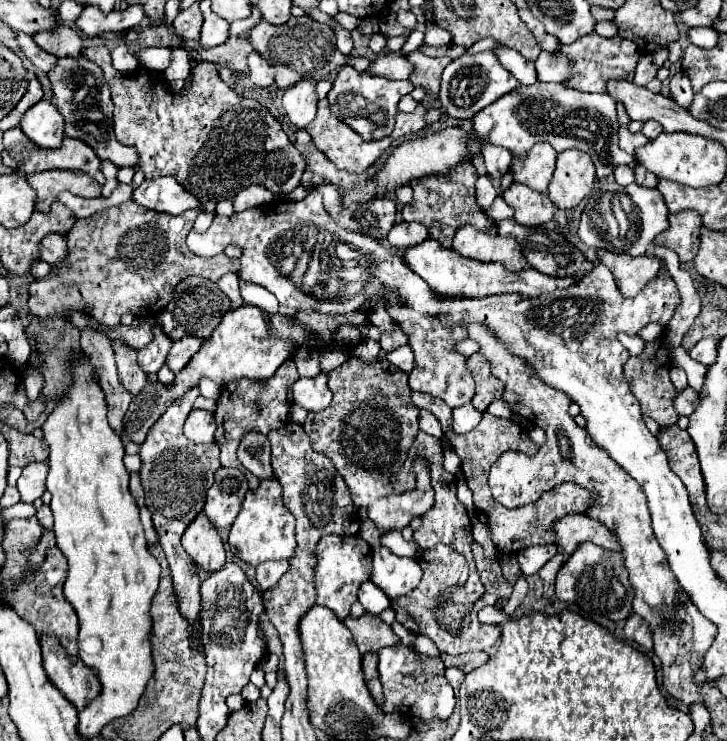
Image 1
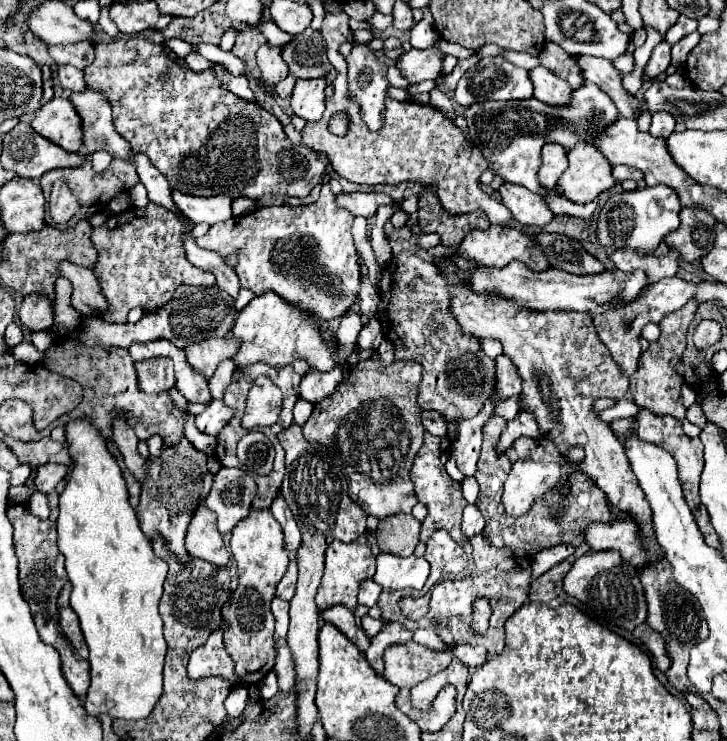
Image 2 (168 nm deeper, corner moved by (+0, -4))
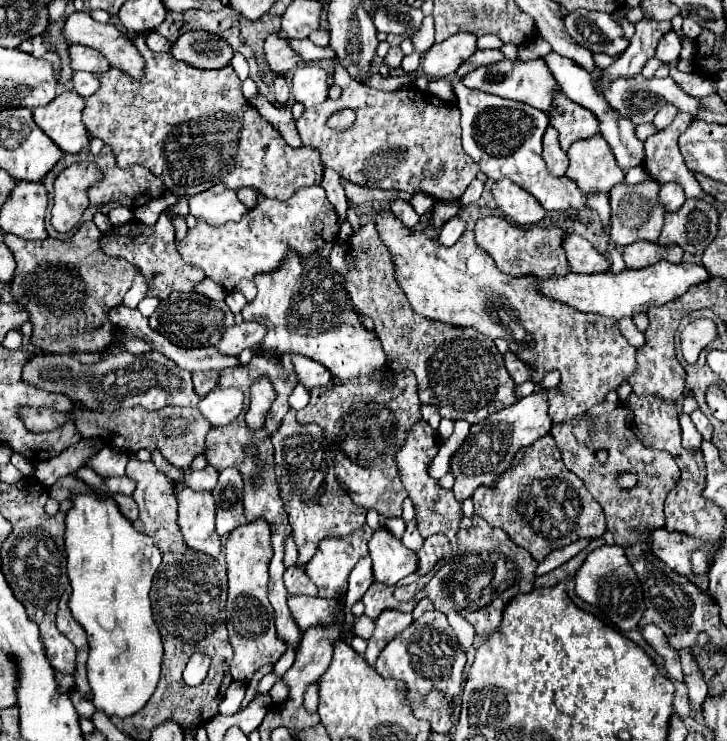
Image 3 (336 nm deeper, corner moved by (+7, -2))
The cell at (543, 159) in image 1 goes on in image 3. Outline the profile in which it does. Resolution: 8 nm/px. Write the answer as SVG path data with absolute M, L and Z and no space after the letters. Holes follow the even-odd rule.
M548 126L546 134L544 134L544 150L542 150L542 158L548 166L548 172L554 176L564 176L566 168L568 168L568 156L564 152L562 156L562 148L558 144L558 134L552 126Z

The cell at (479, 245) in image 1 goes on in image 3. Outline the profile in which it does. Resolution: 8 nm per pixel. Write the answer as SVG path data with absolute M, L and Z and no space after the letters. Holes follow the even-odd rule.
M488 216L476 222L474 226L476 244L486 250L494 262L496 268L510 276L564 276L568 274L568 260L564 258L564 252L560 250L560 238L564 236L564 230L560 228L522 228L516 224L510 224L508 220L500 216Z

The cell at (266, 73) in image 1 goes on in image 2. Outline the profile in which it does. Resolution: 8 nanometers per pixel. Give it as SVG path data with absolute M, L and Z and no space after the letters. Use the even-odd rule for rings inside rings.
M261 46L257 52L257 64L261 68L263 80L277 84L289 74L289 66L281 56L281 48L277 46Z

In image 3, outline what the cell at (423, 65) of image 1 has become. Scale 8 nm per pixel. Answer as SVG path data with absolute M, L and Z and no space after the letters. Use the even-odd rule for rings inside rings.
M476 50L458 70L456 70L456 76L458 78L464 78L468 72L472 72L476 66L482 66L482 64L492 64L496 60L504 60L502 52L500 50Z

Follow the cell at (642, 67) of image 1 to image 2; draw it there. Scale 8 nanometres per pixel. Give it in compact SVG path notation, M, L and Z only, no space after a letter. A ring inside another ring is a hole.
M661 42L655 46L653 50L653 56L645 68L645 72L651 76L651 78L657 78L661 72L665 72L671 64L671 44L667 42Z

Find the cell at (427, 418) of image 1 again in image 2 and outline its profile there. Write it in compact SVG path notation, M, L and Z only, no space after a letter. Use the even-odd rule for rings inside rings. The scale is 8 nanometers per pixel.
M425 410L423 412L423 426L427 432L431 432L433 436L447 436L447 420L443 416L439 416L439 412L431 412L431 410Z

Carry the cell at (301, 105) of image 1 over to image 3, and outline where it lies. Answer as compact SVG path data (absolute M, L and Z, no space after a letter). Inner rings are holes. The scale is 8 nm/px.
M302 66L294 72L292 78L292 96L304 108L318 106L328 96L328 74L318 66Z

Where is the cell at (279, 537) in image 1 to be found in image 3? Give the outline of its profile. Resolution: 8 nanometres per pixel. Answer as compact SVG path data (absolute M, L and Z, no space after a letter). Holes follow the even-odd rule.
M256 518L244 526L238 526L230 532L224 554L226 554L226 572L228 572L228 604L226 604L226 626L230 644L234 648L234 658L230 662L230 674L236 682L248 684L252 674L266 664L276 664L278 658L286 652L284 642L276 638L274 614L268 602L268 568L272 560L270 544L270 524L264 518Z

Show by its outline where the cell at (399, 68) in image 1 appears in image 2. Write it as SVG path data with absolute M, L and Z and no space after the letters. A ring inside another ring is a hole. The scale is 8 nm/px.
M439 48L427 50L409 50L397 62L397 68L409 82L423 82L423 80L437 80L443 72L443 58L445 54Z

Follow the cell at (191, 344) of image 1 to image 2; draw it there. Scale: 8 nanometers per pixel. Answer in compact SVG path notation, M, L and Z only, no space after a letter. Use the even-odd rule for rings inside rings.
M227 334L225 338L211 338L199 344L191 344L189 348L185 348L185 356L195 370L211 378L219 362L235 356L237 350L239 350L239 340L235 340L233 334Z

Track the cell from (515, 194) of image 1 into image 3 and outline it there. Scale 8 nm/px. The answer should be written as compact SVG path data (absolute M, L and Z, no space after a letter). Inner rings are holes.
M506 178L492 184L492 194L504 216L518 226L536 224L546 214L546 210L536 202L536 198L532 198L526 190L522 190L514 182L508 182Z

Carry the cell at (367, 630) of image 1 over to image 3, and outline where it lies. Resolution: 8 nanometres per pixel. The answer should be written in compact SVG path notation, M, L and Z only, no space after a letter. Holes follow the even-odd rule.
M288 596L290 612L300 626L300 630L308 630L310 626L334 628L340 626L340 634L346 644L352 642L352 630L346 624L346 614L336 600L322 600L312 596Z

